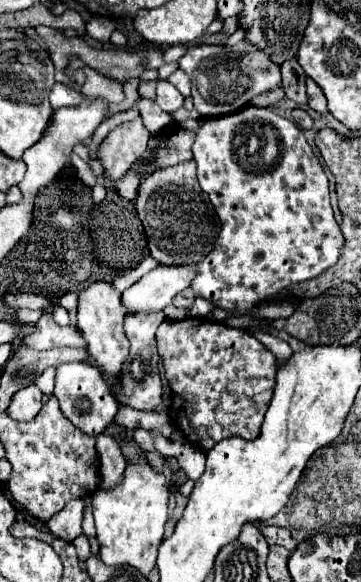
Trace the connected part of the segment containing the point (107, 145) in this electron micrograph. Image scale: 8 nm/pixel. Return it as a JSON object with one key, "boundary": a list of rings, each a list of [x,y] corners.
{"boundary":[[[140,118],[117,126],[100,142],[96,150],[96,160],[102,164],[104,174],[118,180],[126,170],[146,152],[150,132]]]}

